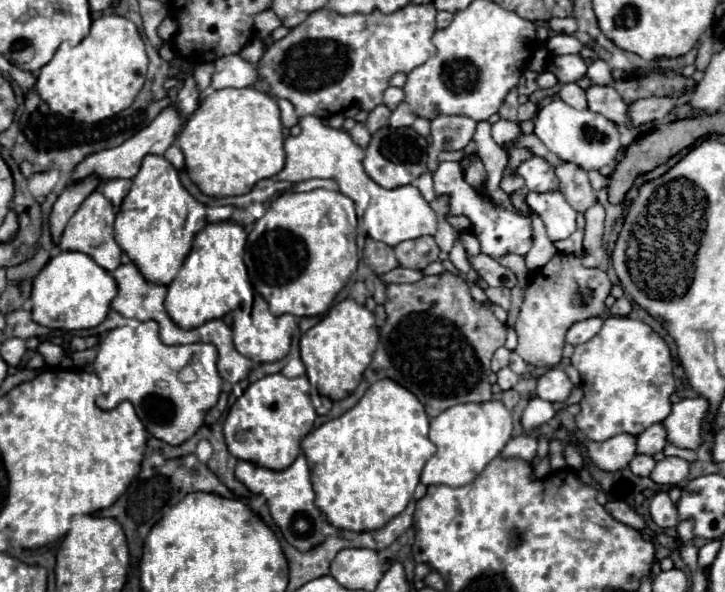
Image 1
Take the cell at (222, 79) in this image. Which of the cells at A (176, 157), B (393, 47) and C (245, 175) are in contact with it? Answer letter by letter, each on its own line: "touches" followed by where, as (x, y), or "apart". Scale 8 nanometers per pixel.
A: apart
B: touches (258, 74)
C: touches (233, 87)

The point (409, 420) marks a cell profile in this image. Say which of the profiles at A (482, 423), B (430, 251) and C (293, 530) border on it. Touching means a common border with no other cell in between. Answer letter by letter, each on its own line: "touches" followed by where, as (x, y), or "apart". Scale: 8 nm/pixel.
A: touches (432, 454)
B: apart
C: touches (313, 489)

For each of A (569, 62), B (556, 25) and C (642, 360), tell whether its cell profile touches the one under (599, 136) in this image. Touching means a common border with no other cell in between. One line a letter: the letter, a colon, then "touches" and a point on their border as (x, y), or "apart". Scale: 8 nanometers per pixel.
A: apart
B: apart
C: apart

